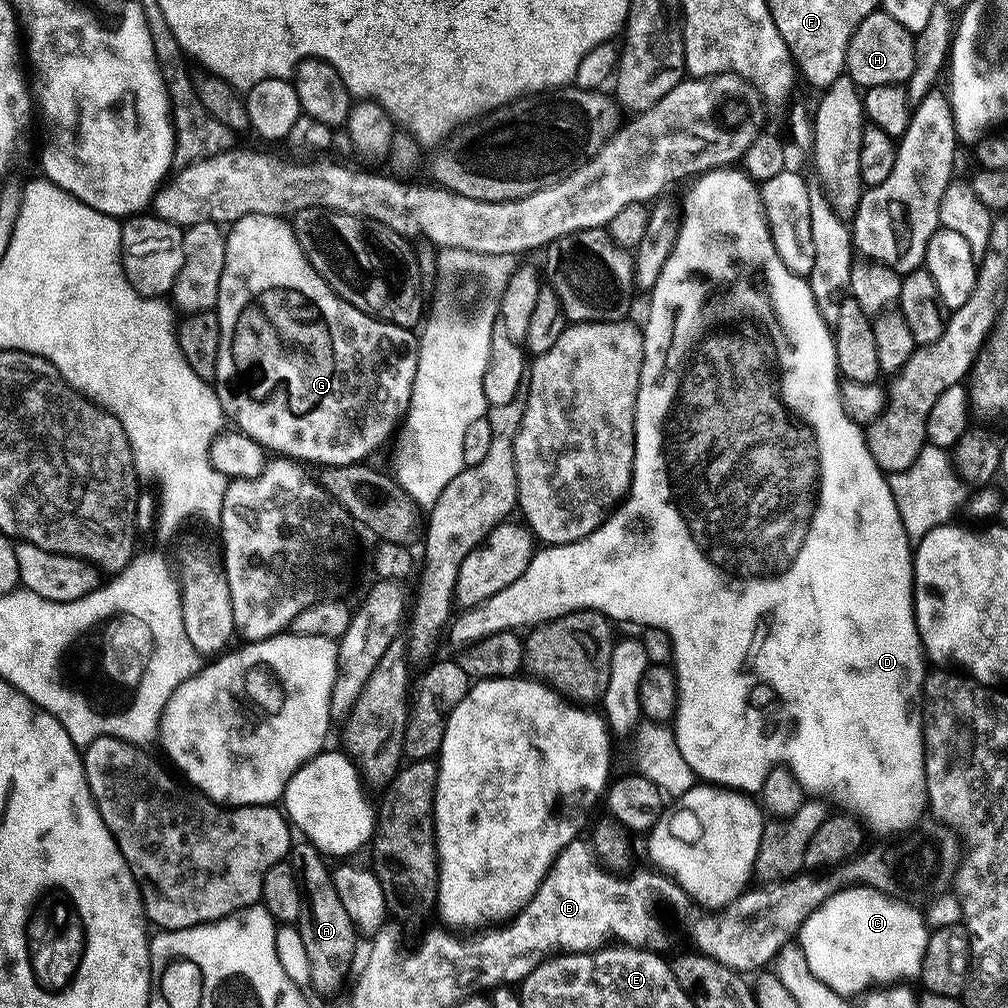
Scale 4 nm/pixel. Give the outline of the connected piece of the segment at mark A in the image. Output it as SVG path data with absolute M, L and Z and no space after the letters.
M307 842L293 843L288 849L286 863L294 870L296 881L300 887L300 919L298 927L302 934L302 946L306 946L306 954L310 957L311 987L324 992L332 988L348 972L348 963L356 948L358 931L352 924L350 915L342 906L341 899L332 881L333 873L326 863L325 857L312 844Z

